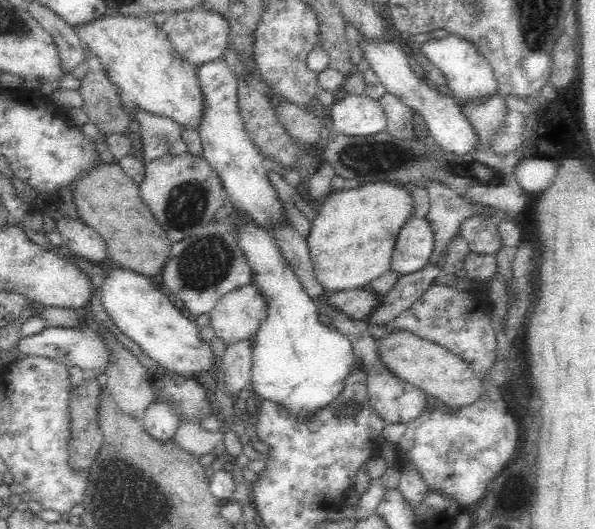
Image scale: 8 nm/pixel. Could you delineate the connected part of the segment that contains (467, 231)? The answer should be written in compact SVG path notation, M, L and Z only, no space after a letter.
M472 216L464 219L458 233L469 243L469 248L474 253L494 255L503 245L496 221L488 216Z

